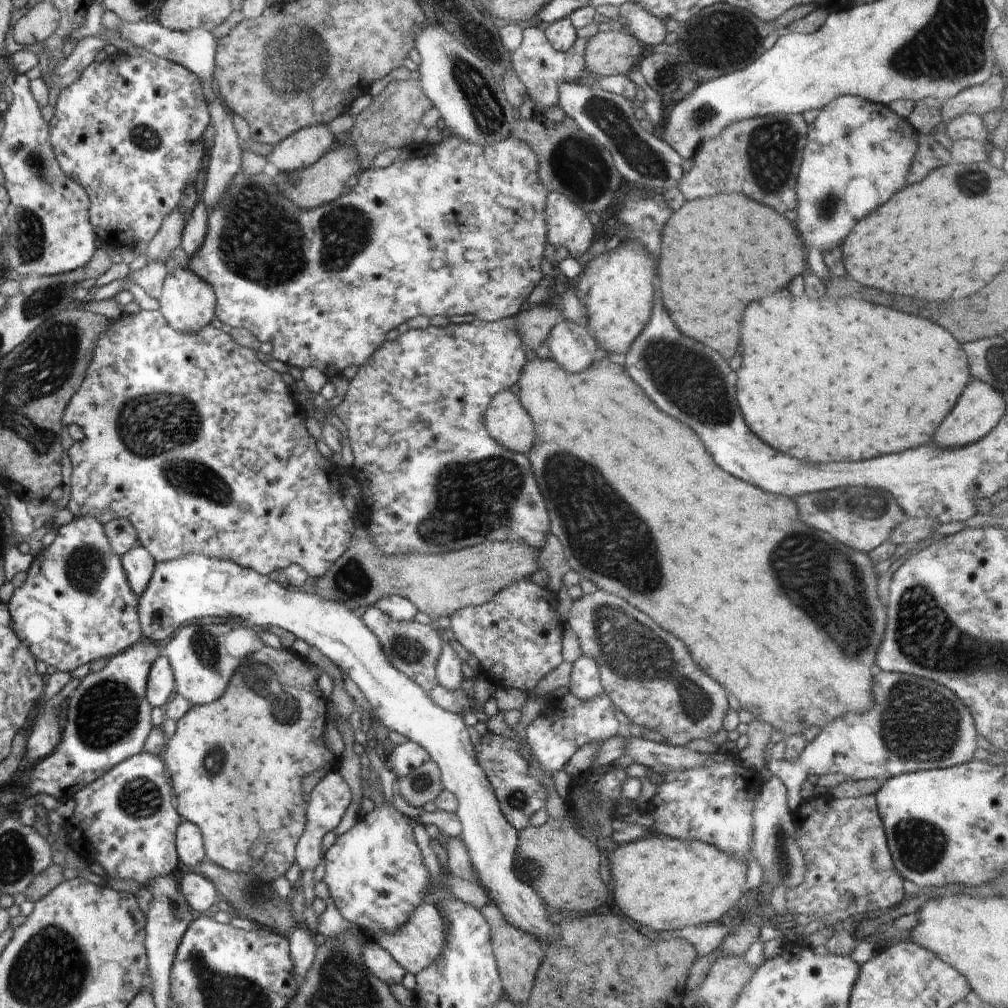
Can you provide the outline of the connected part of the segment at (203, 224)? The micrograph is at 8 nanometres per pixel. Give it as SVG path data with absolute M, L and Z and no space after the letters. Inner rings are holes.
M198 200L196 207L185 220L181 237L182 249L186 254L194 256L202 248L206 234L209 234L209 212L206 210L206 206Z

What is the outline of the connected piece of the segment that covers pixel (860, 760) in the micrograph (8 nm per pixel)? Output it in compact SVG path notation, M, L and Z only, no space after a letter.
M878 672L872 678L872 696L874 704L866 712L848 712L838 716L828 726L821 729L813 742L809 742L794 760L765 760L769 775L778 776L787 789L787 806L790 815L800 808L800 790L807 780L808 774L821 776L828 773L844 774L846 780L890 779L903 773L930 771L962 765L975 759L978 732L974 718L968 706L944 684L936 684L934 680L922 676L894 674L894 672Z

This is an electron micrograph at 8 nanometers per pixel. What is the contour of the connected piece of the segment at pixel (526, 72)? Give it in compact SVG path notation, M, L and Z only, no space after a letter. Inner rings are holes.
M525 28L520 46L510 54L510 64L517 78L524 84L527 94L534 101L538 112L543 108L558 106L558 94L562 84L581 84L581 77L594 78L596 74L586 70L586 46L588 40L577 37L570 50L558 52L552 48L540 28Z

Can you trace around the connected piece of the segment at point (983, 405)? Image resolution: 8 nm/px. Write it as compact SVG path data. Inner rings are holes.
M972 379L964 388L954 408L948 412L946 420L942 420L942 424L938 426L938 432L934 432L936 440L934 440L933 445L942 448L962 448L962 446L968 446L968 444L982 440L1004 416L1006 406L1007 403L1000 392L990 388L988 384L982 384L980 380Z

